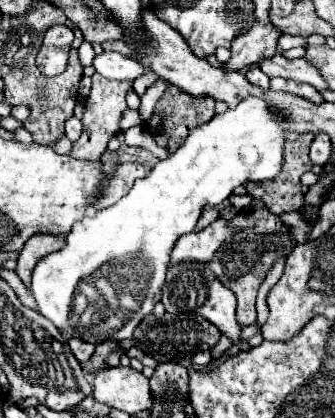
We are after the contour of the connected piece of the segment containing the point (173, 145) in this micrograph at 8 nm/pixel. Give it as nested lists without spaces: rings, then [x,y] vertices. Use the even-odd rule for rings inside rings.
[[[167,85],[163,97],[155,105],[153,117],[143,127],[153,135],[155,143],[159,147],[165,147],[173,153],[173,151],[177,151],[177,147],[183,145],[183,141],[187,139],[187,135],[193,127],[203,125],[213,115],[215,115],[215,101],[213,99],[193,99],[193,95],[185,95],[185,91],[181,91],[179,87]]]

